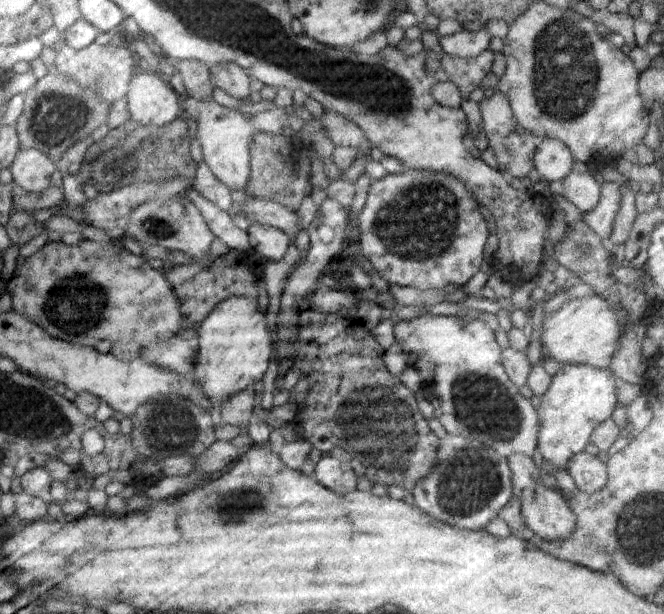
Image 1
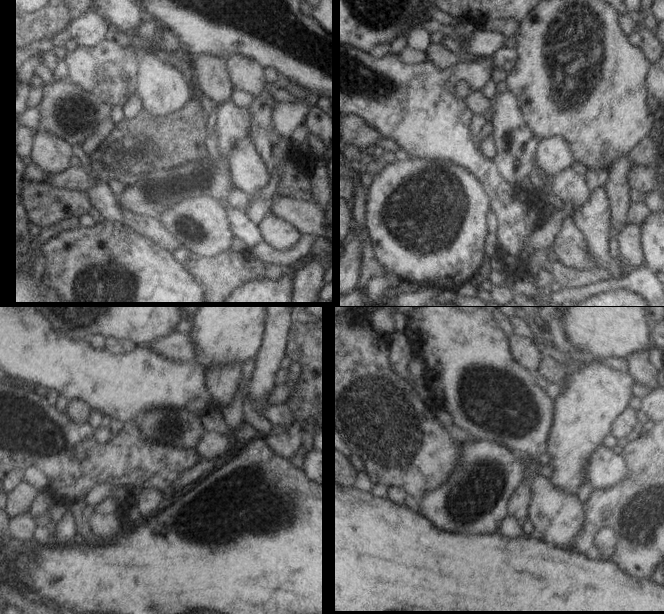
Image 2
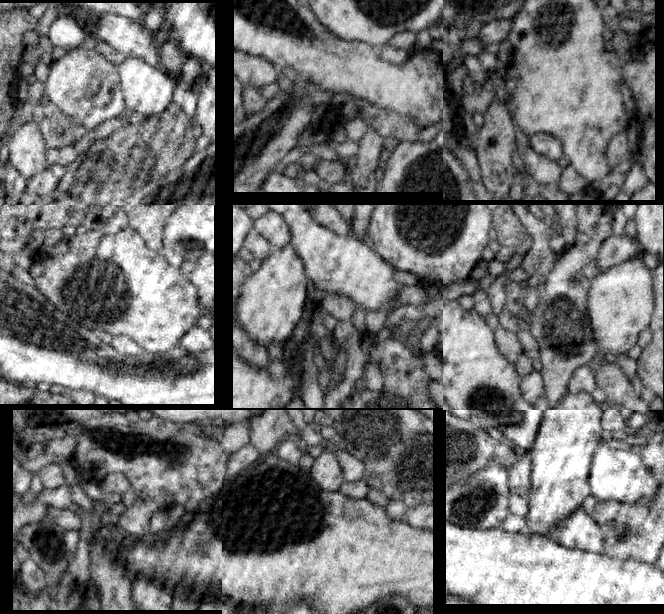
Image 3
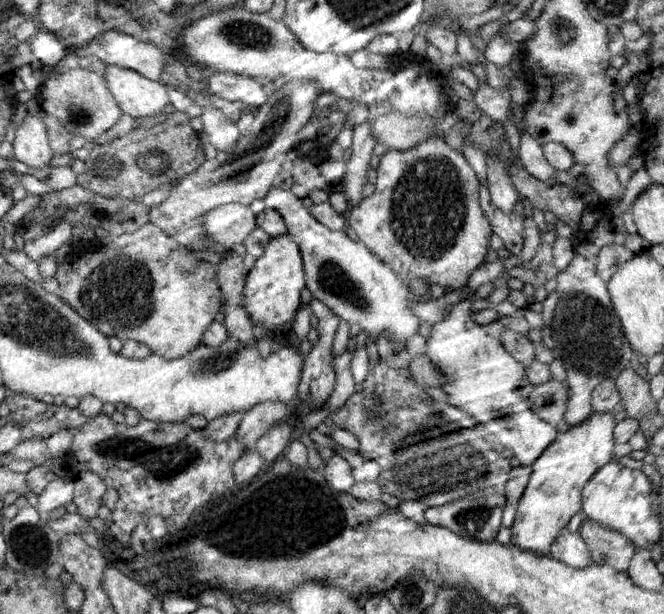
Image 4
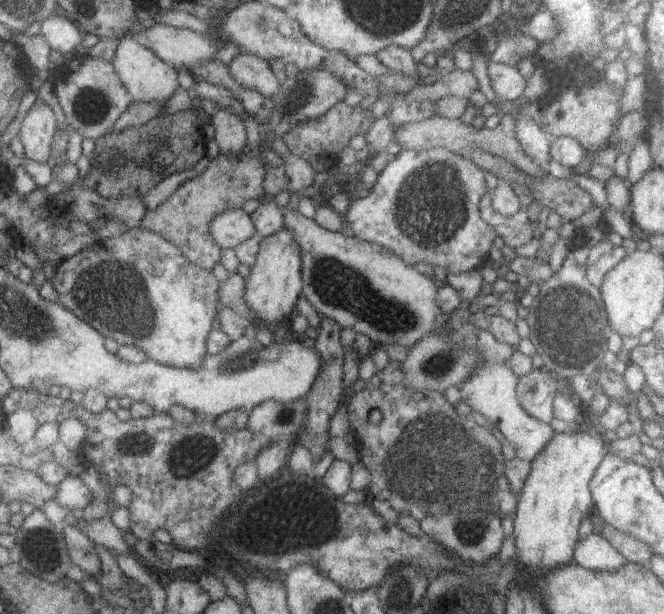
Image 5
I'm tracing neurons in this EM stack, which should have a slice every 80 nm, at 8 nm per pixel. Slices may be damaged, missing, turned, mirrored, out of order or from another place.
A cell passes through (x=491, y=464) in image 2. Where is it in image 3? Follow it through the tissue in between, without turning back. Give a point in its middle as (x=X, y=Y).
(x=482, y=502)

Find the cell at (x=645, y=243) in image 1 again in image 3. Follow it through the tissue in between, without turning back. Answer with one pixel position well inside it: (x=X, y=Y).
(x=617, y=248)

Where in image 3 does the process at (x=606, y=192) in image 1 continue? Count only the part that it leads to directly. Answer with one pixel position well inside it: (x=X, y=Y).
(x=560, y=325)

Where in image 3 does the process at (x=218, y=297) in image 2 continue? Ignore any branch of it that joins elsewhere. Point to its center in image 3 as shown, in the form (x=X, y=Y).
(x=208, y=274)

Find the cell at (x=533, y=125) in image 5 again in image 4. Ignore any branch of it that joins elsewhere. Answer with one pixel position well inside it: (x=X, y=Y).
(x=534, y=161)

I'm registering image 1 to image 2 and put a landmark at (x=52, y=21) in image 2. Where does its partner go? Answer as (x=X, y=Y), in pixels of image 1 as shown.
(x=42, y=22)

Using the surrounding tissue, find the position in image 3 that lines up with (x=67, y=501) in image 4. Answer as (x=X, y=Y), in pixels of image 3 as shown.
(x=87, y=499)

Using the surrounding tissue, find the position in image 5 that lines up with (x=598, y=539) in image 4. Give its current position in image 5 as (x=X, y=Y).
(x=617, y=537)

